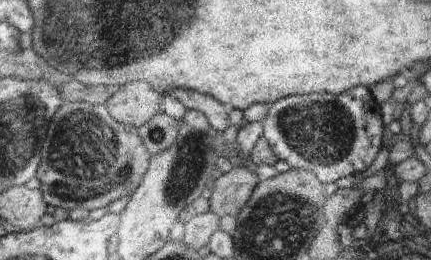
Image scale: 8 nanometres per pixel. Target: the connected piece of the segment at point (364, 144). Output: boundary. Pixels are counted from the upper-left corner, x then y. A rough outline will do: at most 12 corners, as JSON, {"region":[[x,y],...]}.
{"region":[[364,86],[275,101],[260,123],[278,160],[330,184],[381,149]]}

